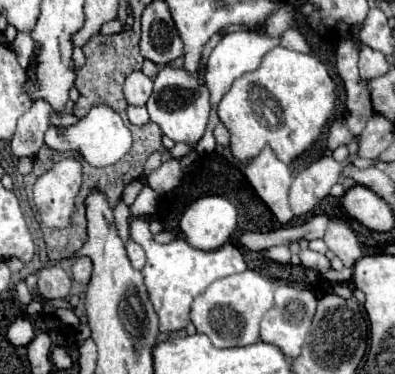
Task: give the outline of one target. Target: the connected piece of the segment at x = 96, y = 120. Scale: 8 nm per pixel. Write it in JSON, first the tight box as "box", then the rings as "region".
{"box":[44,104,132,168],"region":[[[98,104],[98,106],[92,106],[86,116],[82,116],[76,124],[68,126],[68,128],[50,126],[44,134],[44,144],[48,148],[60,150],[60,152],[76,150],[84,156],[84,160],[88,160],[90,166],[104,168],[104,166],[116,164],[132,148],[132,132],[112,106]]]}

